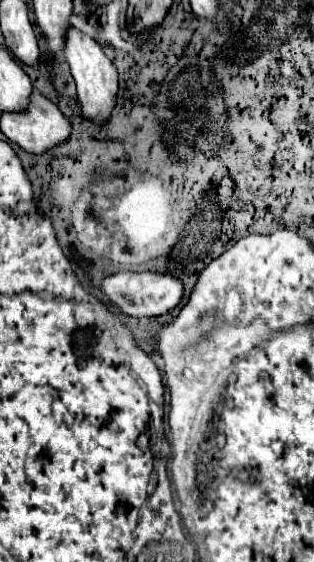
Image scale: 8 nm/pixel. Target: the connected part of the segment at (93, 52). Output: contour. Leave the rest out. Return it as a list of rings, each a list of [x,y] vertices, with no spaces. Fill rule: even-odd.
[[[69,27],[65,33],[65,47],[63,47],[63,55],[71,67],[71,75],[77,83],[77,95],[79,95],[79,103],[83,105],[83,113],[85,117],[103,123],[105,117],[111,113],[111,109],[115,107],[115,95],[117,95],[117,69],[115,65],[107,59],[107,55],[103,53],[101,45],[85,35],[83,31]]]

